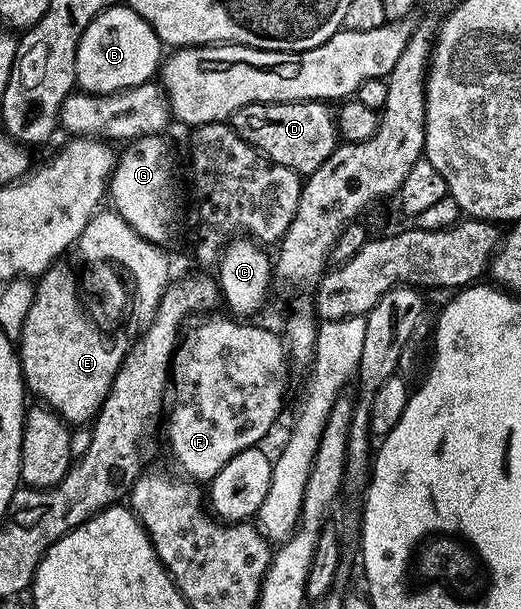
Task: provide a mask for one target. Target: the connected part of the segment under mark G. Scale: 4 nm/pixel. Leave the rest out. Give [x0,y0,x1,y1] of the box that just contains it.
[109,134,179,244]

